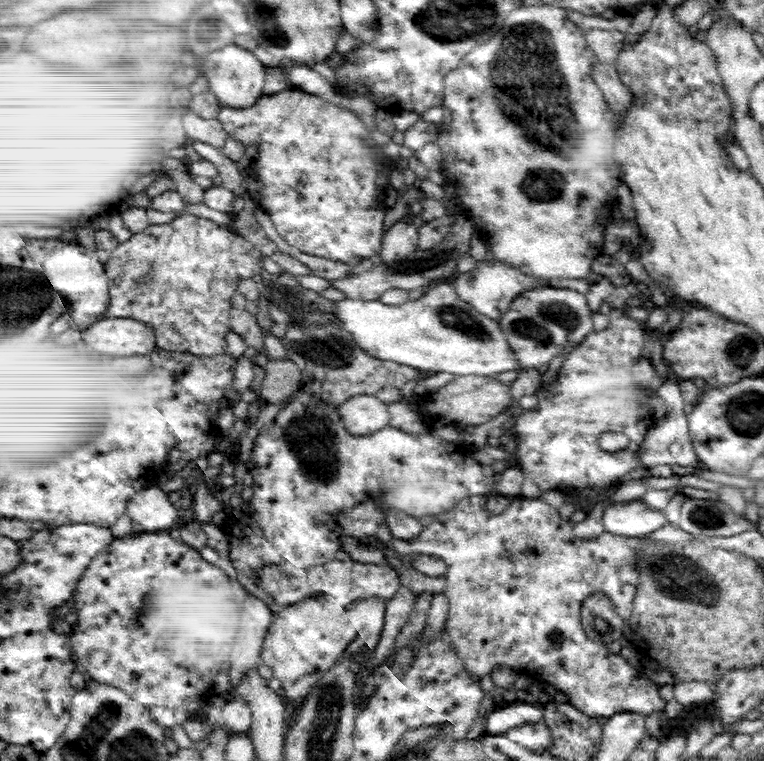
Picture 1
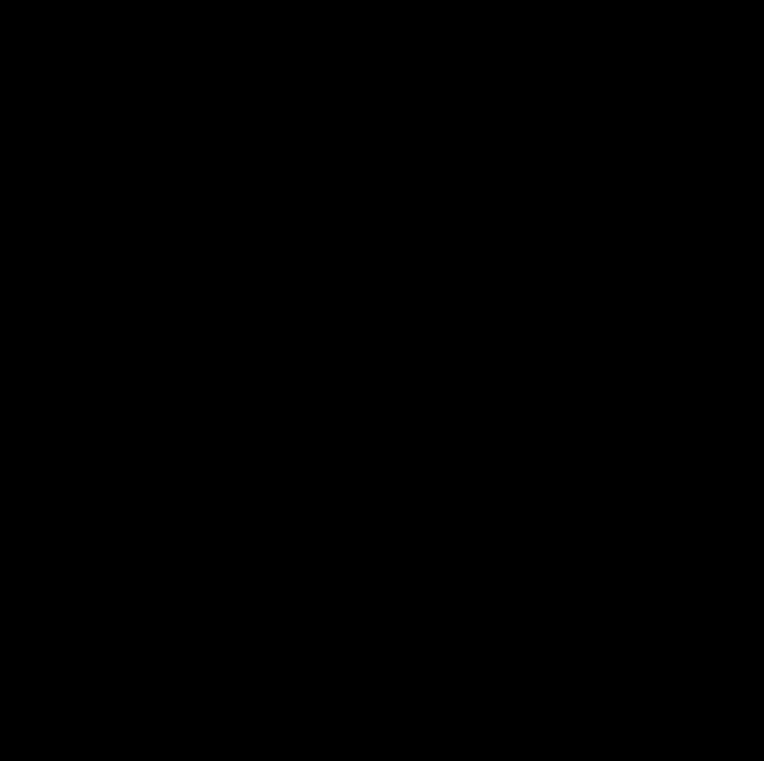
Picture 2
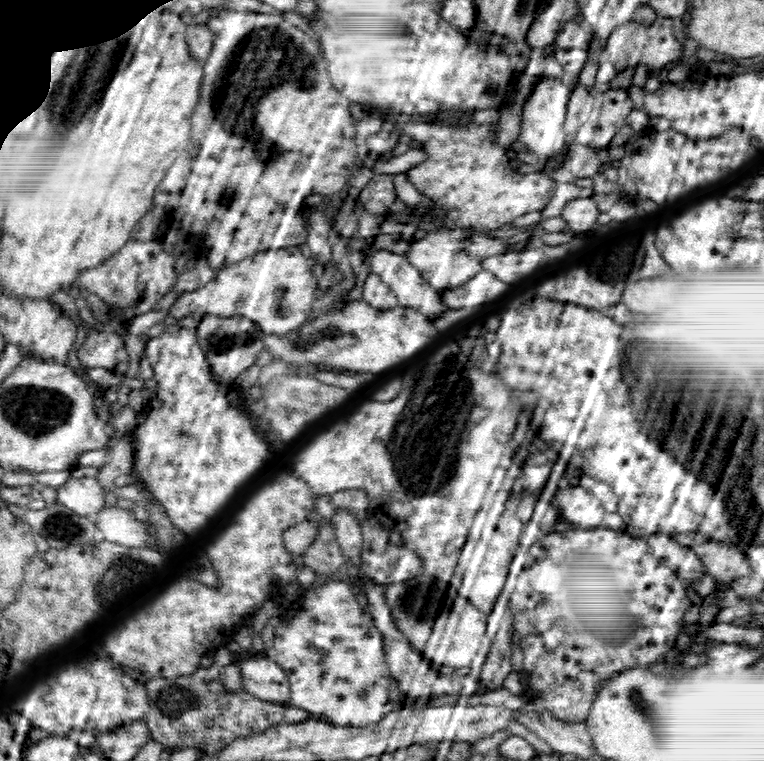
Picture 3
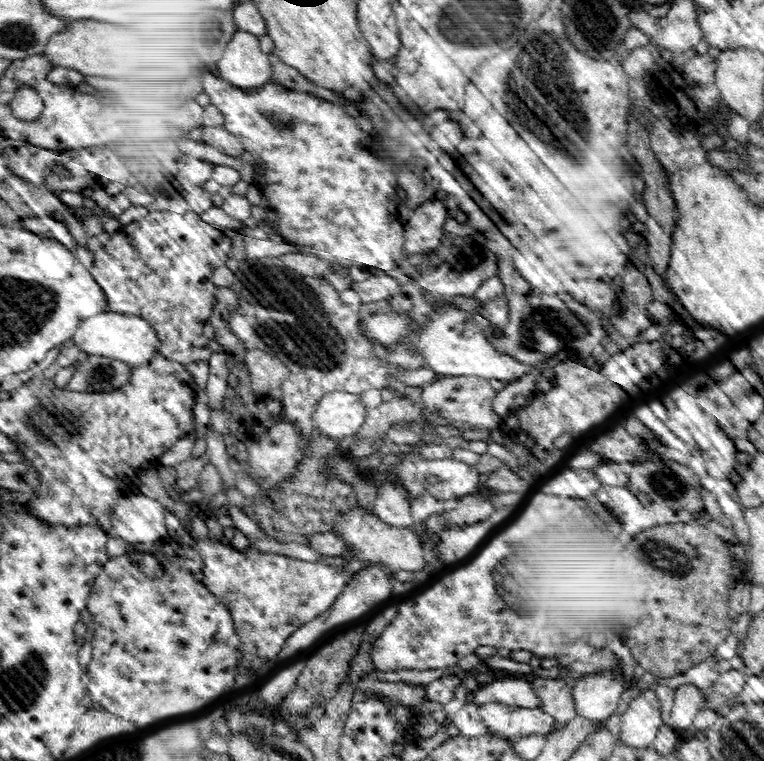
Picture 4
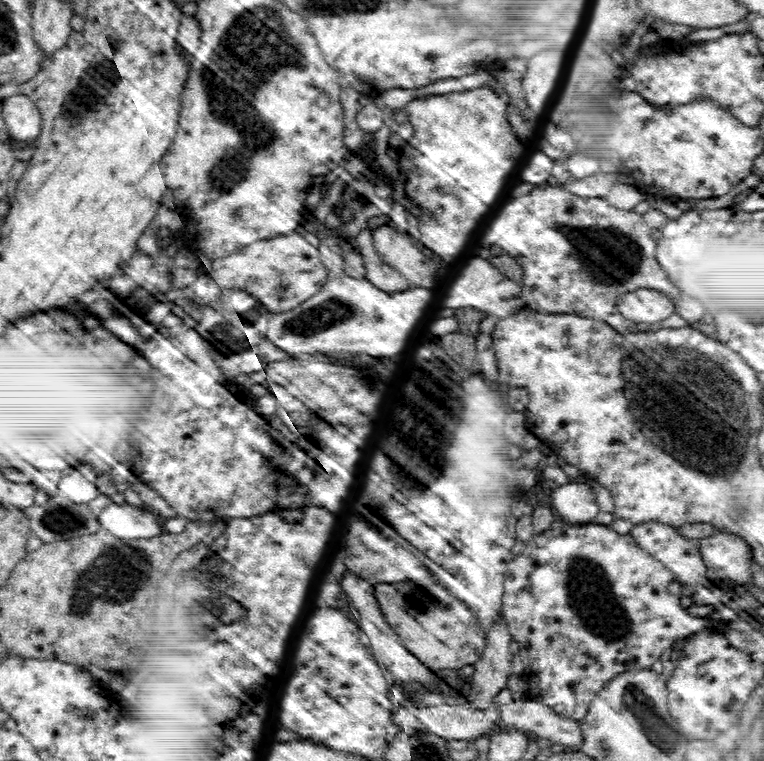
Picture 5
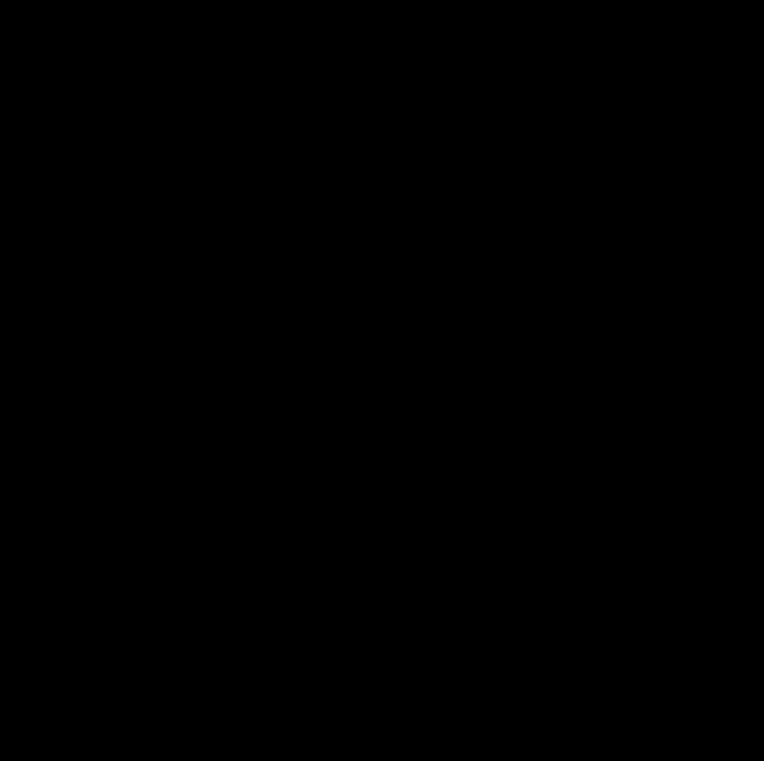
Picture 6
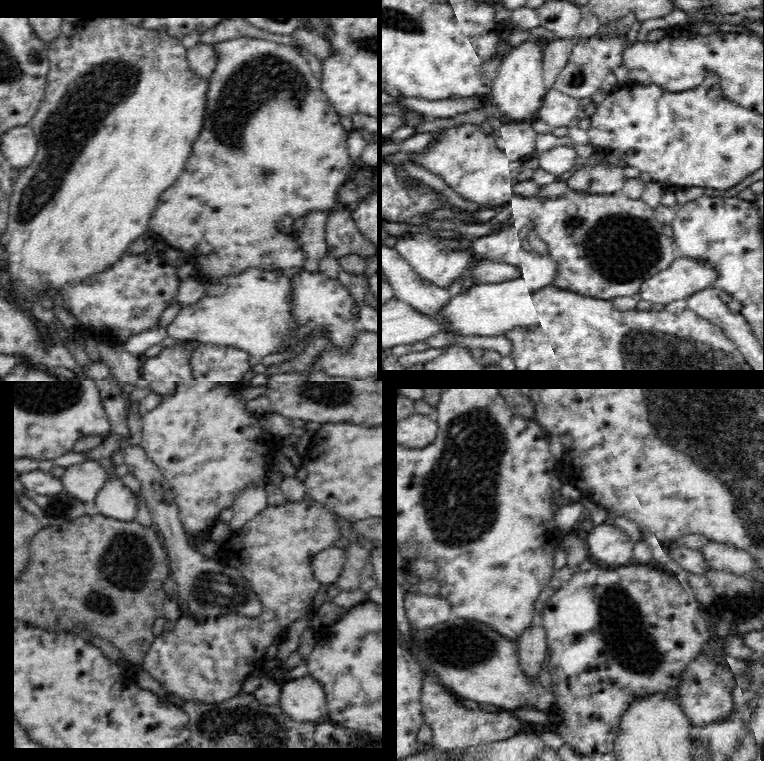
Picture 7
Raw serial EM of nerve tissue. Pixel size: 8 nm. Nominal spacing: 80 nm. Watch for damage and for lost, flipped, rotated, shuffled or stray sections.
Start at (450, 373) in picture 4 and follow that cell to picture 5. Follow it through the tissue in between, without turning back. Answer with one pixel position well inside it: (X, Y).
(352, 316)

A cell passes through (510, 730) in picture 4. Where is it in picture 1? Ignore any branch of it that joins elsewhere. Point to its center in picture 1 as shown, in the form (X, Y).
(537, 737)

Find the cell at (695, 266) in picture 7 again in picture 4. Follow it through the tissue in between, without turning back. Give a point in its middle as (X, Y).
(122, 337)

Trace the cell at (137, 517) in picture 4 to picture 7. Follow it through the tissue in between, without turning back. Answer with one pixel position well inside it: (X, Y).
(609, 547)

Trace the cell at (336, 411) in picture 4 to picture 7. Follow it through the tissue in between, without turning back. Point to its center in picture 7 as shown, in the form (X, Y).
(420, 430)

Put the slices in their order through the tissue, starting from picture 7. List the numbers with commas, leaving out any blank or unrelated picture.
7, 3, 5, 1, 4

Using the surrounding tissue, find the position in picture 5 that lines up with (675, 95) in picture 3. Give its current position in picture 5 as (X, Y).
(642, 59)

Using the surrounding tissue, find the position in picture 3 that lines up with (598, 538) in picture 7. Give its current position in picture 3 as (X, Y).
(566, 500)

